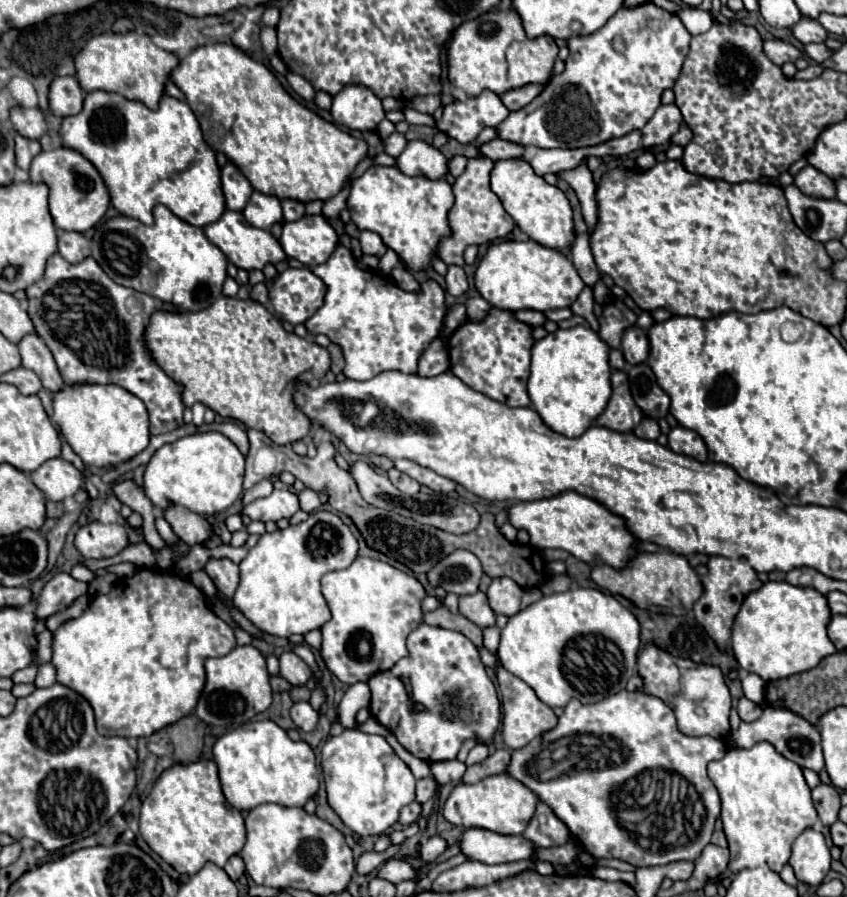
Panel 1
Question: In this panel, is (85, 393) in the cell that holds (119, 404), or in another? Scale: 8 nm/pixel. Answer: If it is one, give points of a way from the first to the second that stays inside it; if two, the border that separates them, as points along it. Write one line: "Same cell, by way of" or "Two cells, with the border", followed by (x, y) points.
Same cell, by way of (90, 406)

